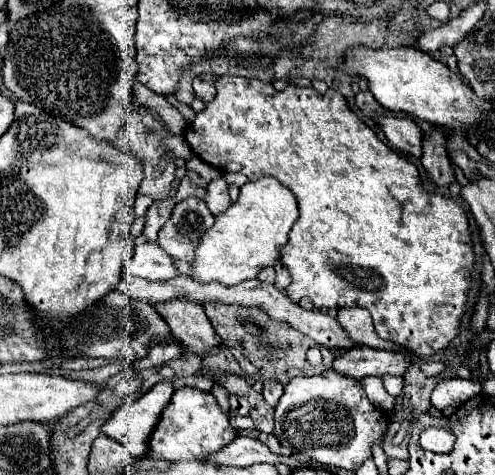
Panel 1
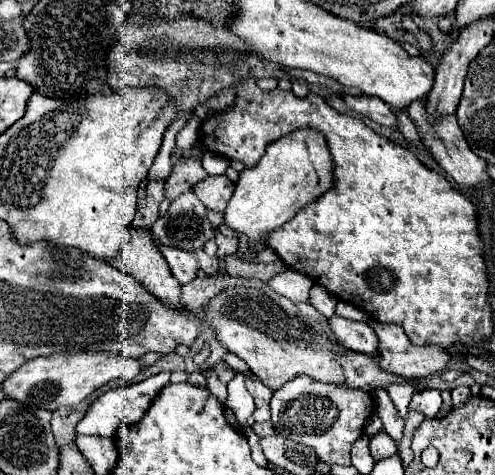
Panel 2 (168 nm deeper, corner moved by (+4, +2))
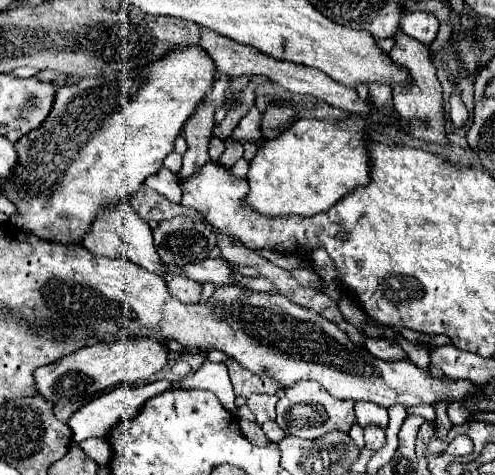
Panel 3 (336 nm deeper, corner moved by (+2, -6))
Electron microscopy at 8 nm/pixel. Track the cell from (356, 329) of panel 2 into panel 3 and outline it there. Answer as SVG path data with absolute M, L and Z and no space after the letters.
M365 334L365 348L367 348L367 352L371 352L373 356L383 358L383 360L401 360L401 358L407 358L403 348L397 346L395 342L383 340L383 338L373 338L373 336L367 336L367 334Z

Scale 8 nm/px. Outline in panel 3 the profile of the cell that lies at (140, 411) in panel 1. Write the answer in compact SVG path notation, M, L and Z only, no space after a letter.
M157 380L153 384L145 384L145 386L117 386L113 388L111 392L91 400L89 404L85 404L81 410L77 410L71 418L69 418L69 428L73 432L73 440L75 442L81 442L85 438L107 438L107 434L111 432L111 428L115 424L119 424L121 420L127 420L127 418L135 418L141 408L143 408L143 402L147 402L149 398L165 392L171 388L171 382L169 380Z

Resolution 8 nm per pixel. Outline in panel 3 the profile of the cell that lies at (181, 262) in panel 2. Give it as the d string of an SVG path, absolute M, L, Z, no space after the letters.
M205 258L201 262L195 264L185 264L181 266L183 274L195 282L213 282L215 286L225 286L225 284L233 284L231 274L233 274L233 266L229 266L229 262L225 262L223 258Z

